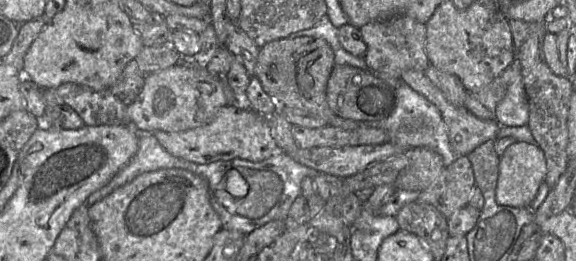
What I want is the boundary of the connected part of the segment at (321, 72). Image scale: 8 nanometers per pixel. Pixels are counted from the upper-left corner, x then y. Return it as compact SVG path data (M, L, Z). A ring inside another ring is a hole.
M313 37L284 38L260 48L254 76L280 108L302 109L324 119L327 126L354 130L362 122L341 118L331 110L327 102L327 82L334 67L333 50L325 40Z

